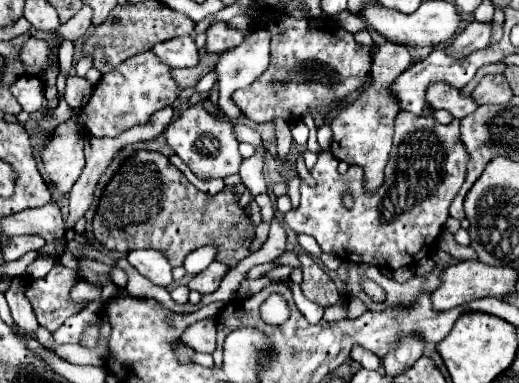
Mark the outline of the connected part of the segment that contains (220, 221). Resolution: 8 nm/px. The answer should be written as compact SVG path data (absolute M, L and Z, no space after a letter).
M138 150L120 164L112 180L104 186L92 220L92 232L102 246L120 254L146 248L160 250L168 256L170 266L182 266L188 252L214 244L218 248L216 260L236 266L248 256L248 246L254 236L248 218L238 208L238 198L244 190L244 184L224 186L222 192L210 196L192 186L164 154Z

